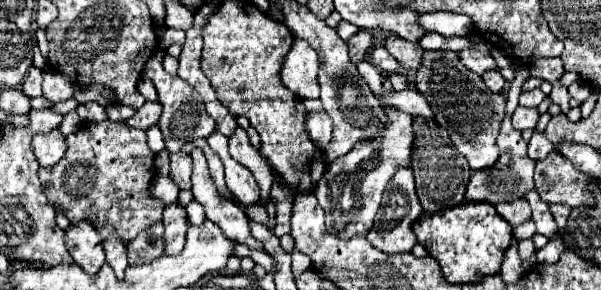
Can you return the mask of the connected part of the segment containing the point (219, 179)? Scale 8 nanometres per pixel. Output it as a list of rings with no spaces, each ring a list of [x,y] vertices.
[[[200,138],[193,142],[186,142],[183,144],[181,150],[189,154],[192,152],[193,147],[197,146],[203,150],[206,156],[212,179],[220,194],[226,198],[229,198],[230,200],[235,200],[235,197],[231,194],[230,190],[226,186],[223,164],[219,156],[210,148],[209,144],[207,143],[207,139]]]

